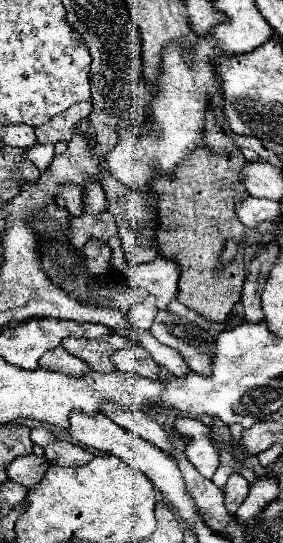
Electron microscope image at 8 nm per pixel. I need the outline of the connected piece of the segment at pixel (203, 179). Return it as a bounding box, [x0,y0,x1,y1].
[153,111,251,321]

